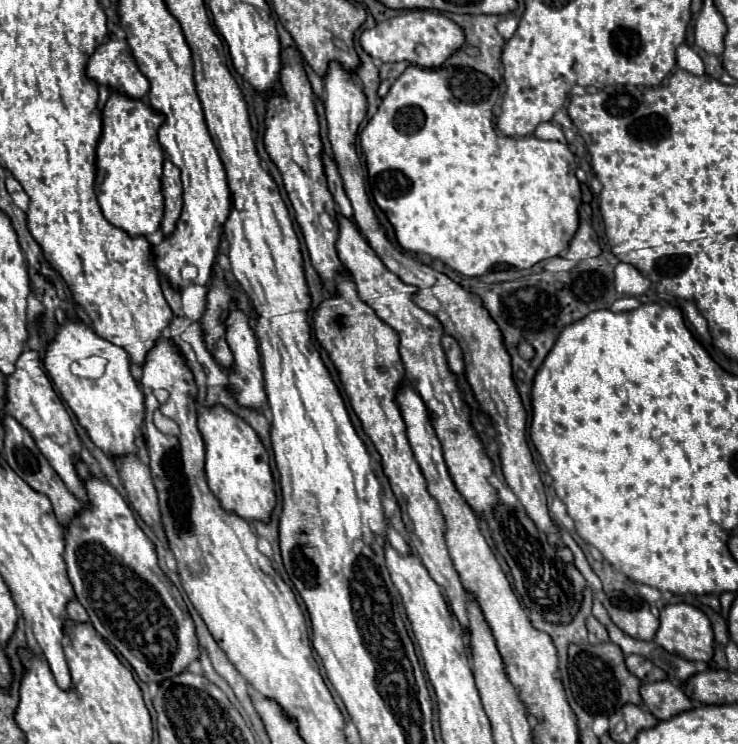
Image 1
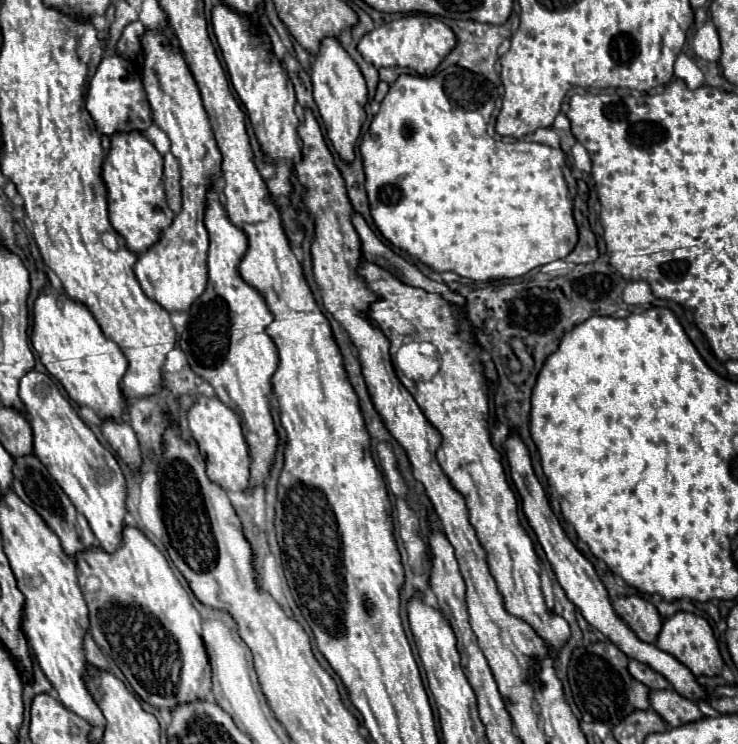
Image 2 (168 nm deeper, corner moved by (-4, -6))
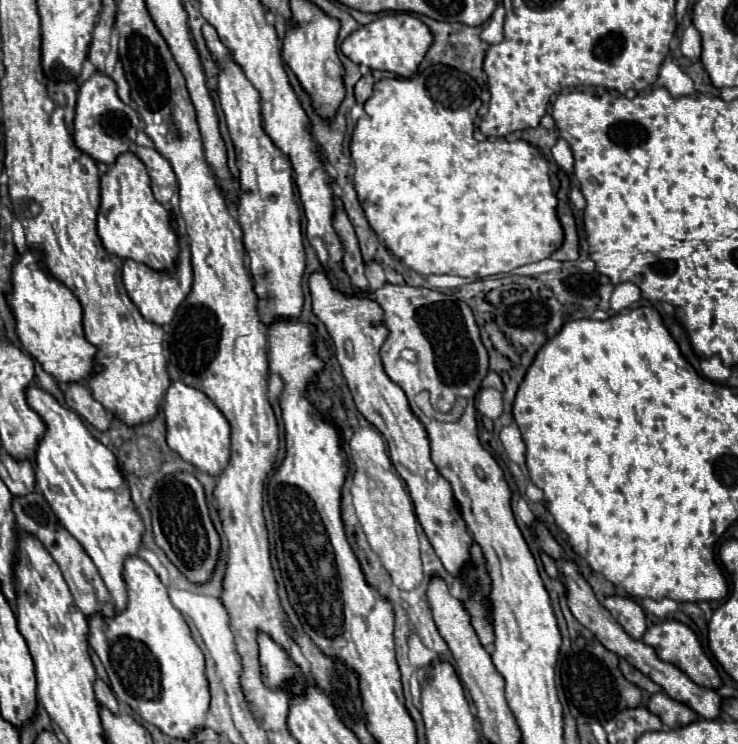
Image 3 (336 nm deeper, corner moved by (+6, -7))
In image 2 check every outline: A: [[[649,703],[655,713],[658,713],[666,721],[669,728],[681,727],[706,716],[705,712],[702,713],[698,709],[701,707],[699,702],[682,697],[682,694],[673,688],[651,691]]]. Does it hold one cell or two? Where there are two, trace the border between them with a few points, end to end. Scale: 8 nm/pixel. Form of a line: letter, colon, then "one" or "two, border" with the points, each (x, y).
A: one

